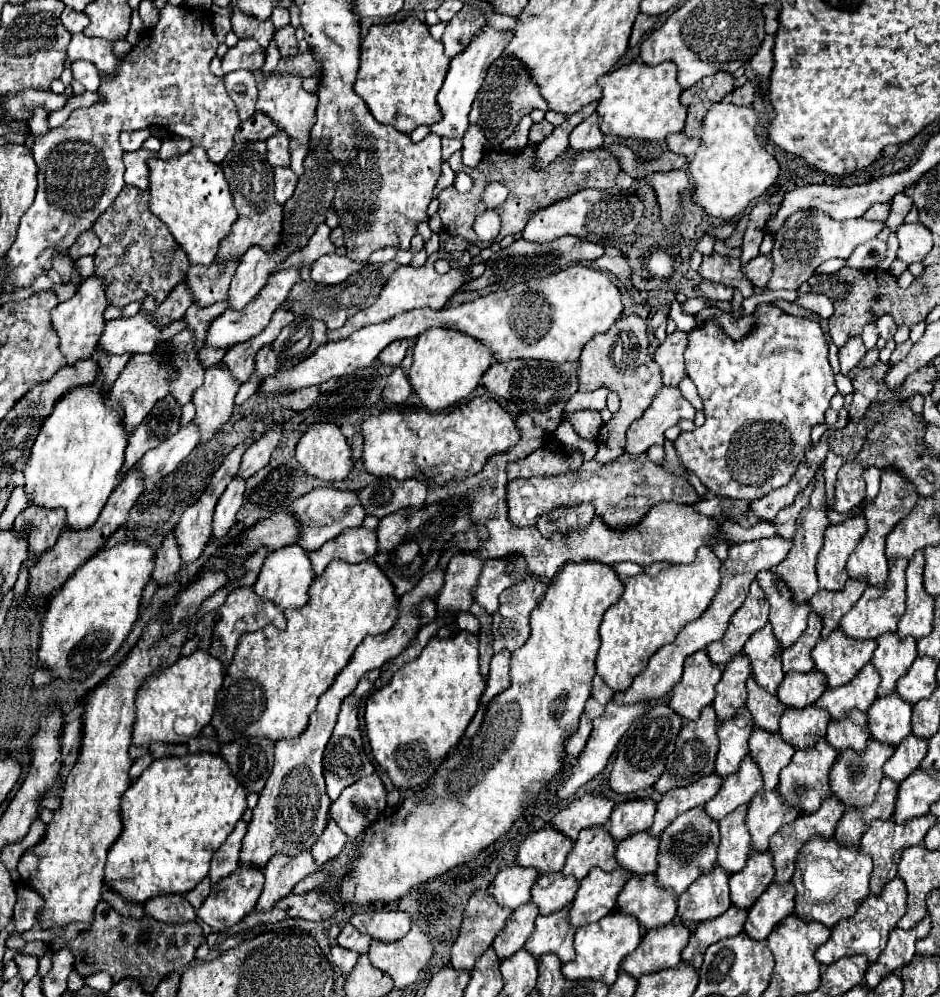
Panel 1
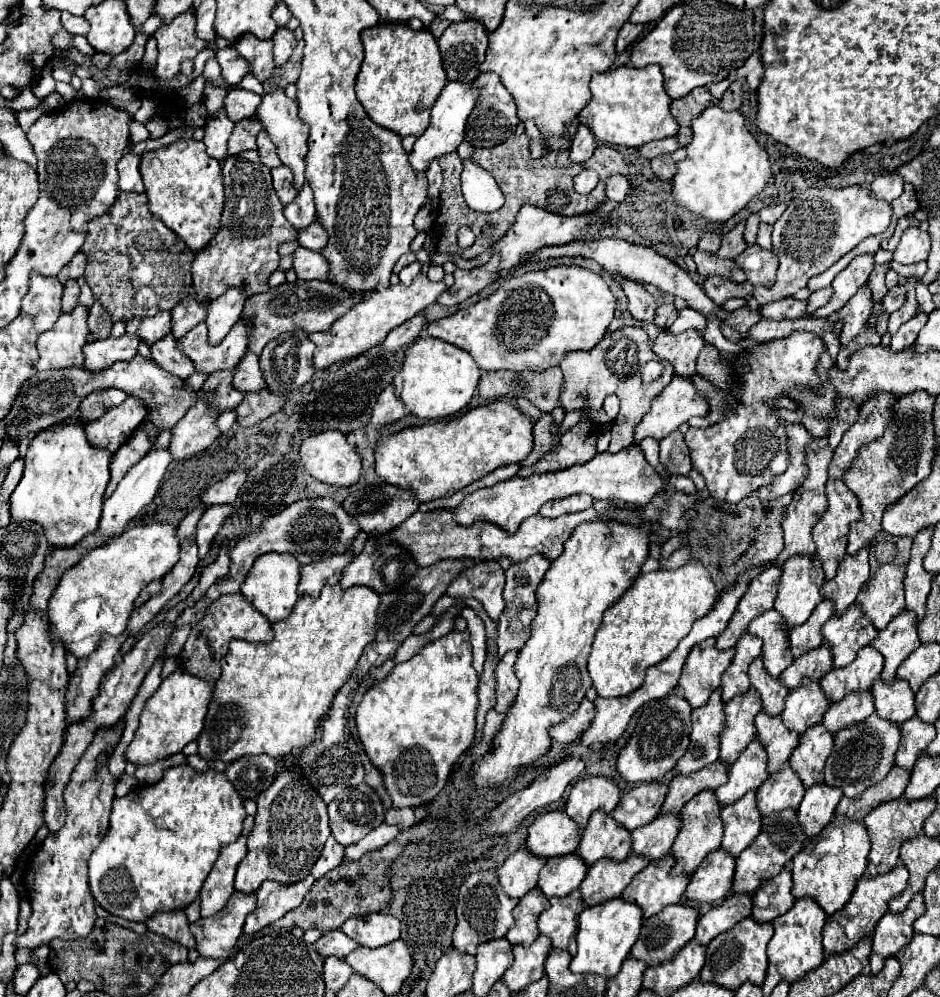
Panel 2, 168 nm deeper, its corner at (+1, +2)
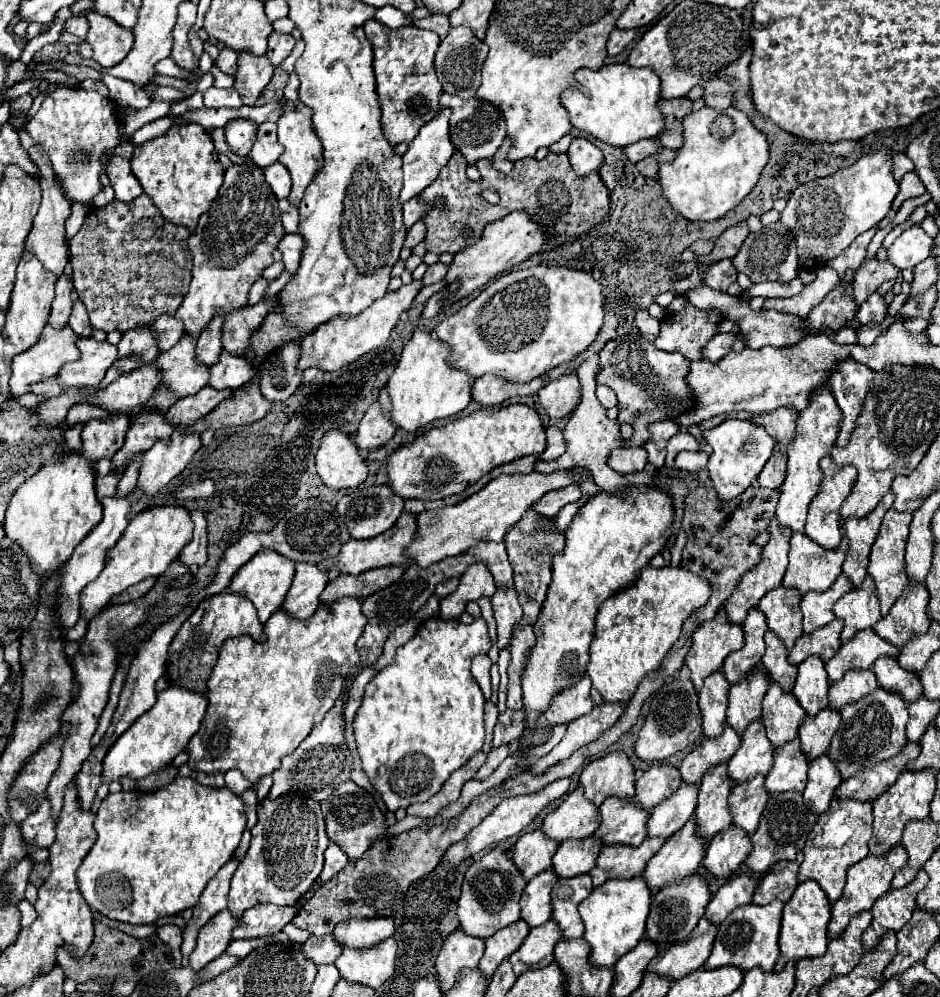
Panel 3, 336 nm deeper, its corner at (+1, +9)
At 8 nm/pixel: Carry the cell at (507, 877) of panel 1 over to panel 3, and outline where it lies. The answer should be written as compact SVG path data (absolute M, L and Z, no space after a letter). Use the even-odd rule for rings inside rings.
M535 829L531 833L525 833L519 837L515 847L511 849L513 853L513 863L519 867L523 877L529 881L537 873L551 869L553 853L557 851L559 843L547 837L541 829Z

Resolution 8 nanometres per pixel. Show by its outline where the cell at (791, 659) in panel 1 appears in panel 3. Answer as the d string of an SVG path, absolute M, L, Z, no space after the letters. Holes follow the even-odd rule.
M839 575L837 581L823 593L805 593L801 599L801 613L803 613L803 633L811 633L829 621L835 619L833 615L833 603L851 591L853 585L849 585L849 579L845 575Z

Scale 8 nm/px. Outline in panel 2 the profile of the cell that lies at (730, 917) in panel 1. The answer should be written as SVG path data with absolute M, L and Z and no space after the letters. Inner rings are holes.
M729 896L723 904L713 906L707 914L703 914L697 922L695 940L701 946L707 946L715 936L733 928L743 918L751 916L751 896Z

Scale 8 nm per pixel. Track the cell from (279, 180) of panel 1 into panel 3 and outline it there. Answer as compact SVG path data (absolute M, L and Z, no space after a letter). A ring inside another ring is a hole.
M273 163L269 167L265 167L265 181L269 181L269 187L273 189L273 193L281 199L281 197L289 197L291 191L291 181L289 181L289 171L285 169L285 165L281 163Z

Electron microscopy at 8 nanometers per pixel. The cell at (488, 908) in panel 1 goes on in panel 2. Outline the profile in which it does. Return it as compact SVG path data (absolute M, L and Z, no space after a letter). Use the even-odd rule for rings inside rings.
M487 870L487 872L475 872L471 874L463 886L459 888L459 902L457 902L457 928L453 932L453 948L463 952L463 954L475 954L477 946L483 942L483 934L485 940L495 940L495 938L503 938L507 934L507 930L513 926L513 916L511 910L517 906L519 900L509 898L499 880L497 880L497 872L495 870Z

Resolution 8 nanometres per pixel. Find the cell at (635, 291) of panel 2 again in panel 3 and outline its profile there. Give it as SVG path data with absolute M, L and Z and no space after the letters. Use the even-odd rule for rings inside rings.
M637 311L635 313L635 325L641 331L641 335L649 335L649 337L657 337L659 329L661 329L661 321L653 319L647 311Z

